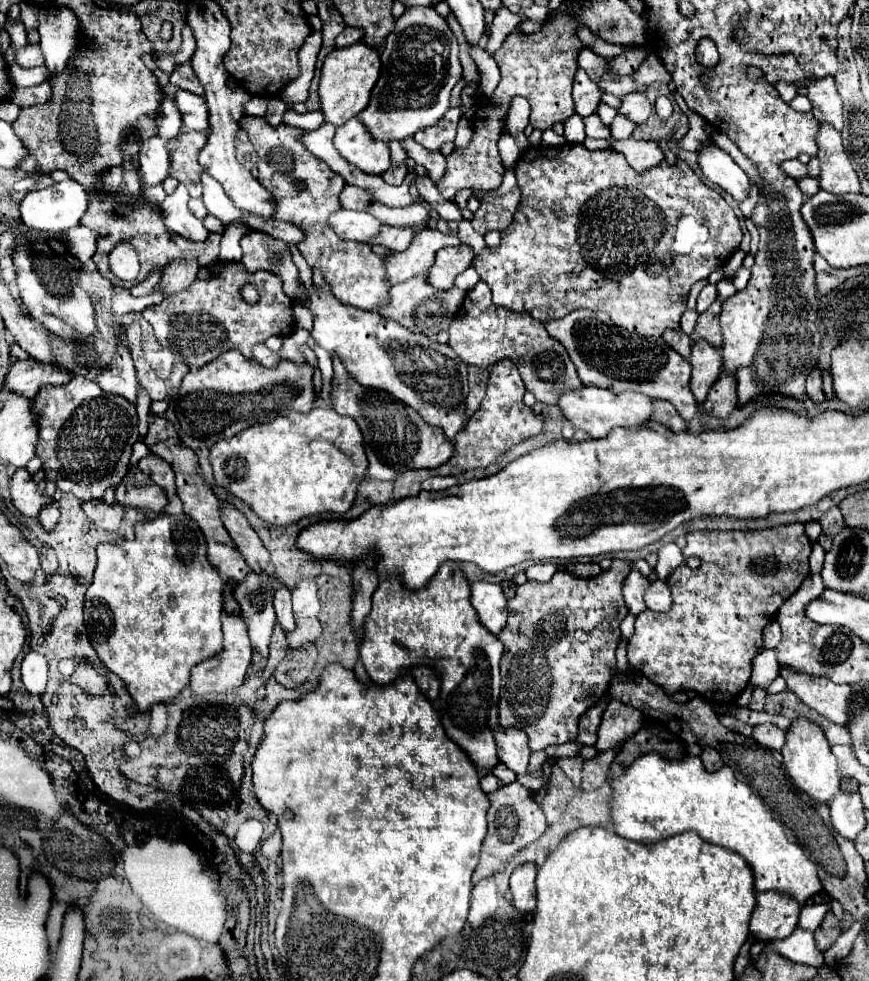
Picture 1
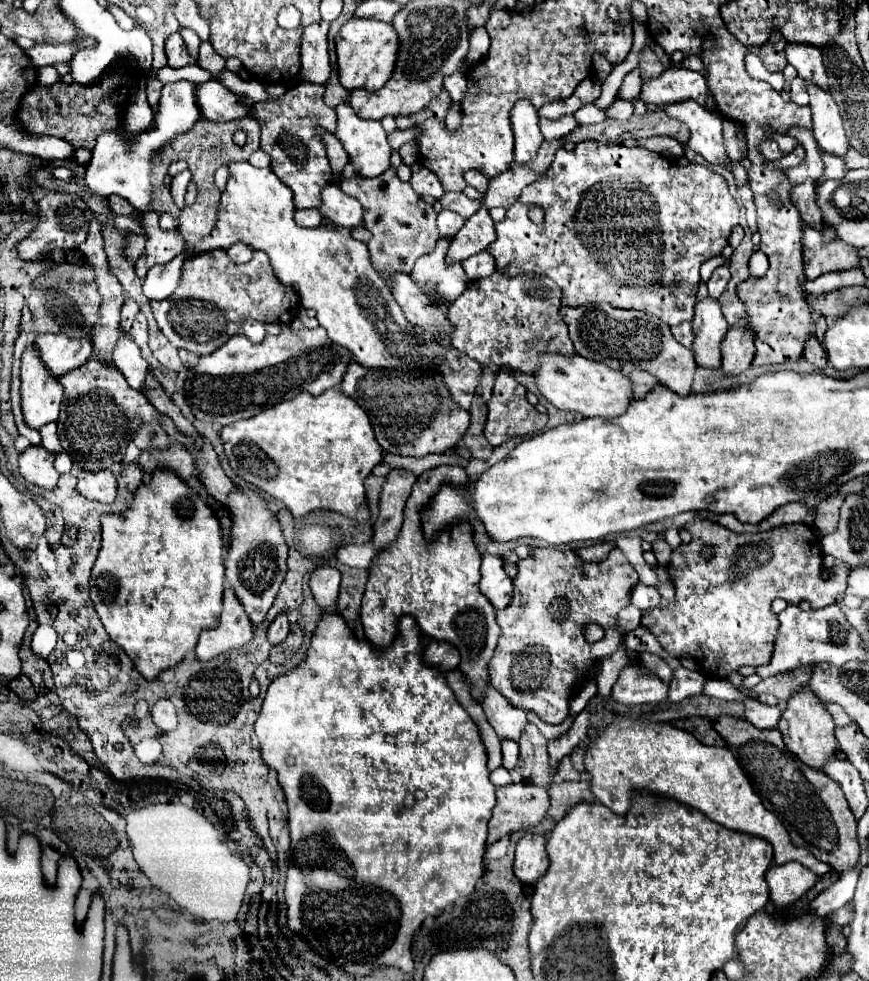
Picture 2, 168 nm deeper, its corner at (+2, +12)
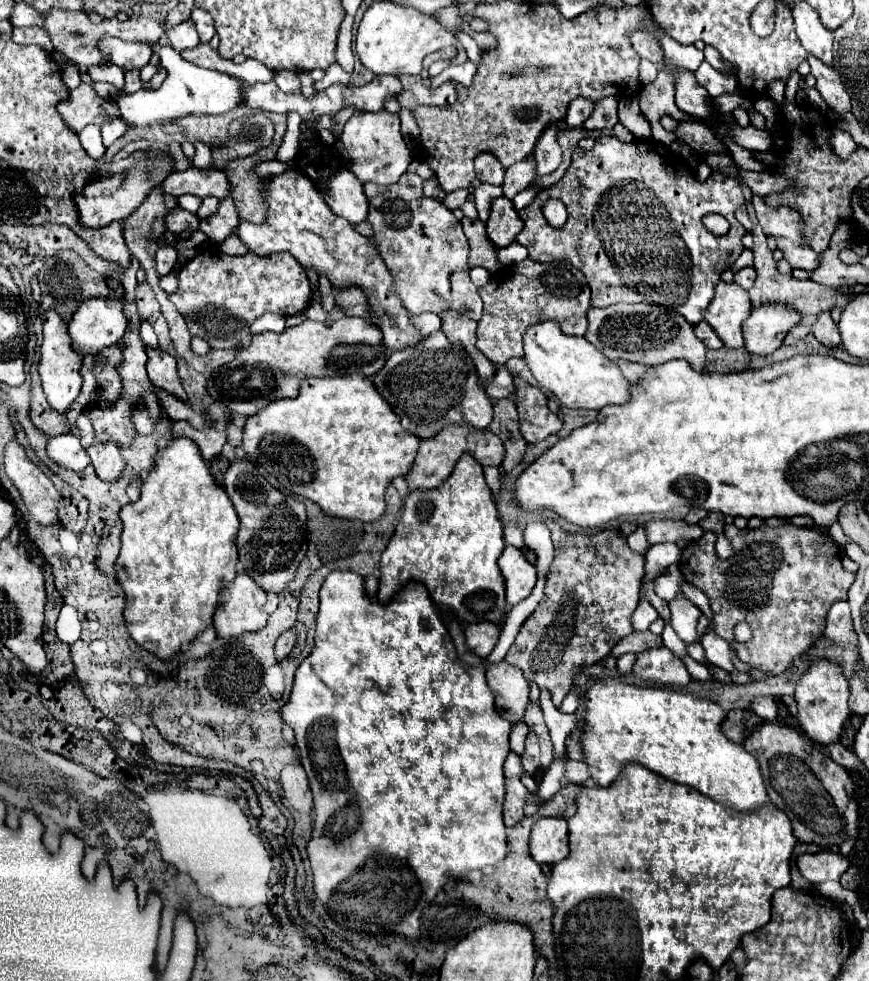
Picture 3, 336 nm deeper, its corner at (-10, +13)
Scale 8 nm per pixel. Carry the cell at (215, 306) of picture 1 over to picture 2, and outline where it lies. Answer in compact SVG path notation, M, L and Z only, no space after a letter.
M215 249L201 255L191 255L181 269L181 281L177 291L163 301L151 301L153 315L159 329L177 349L187 349L197 355L211 355L233 335L241 333L245 319L257 319L263 323L291 323L299 313L299 297L281 285L273 275L267 253L255 251L249 263L233 263L223 249Z

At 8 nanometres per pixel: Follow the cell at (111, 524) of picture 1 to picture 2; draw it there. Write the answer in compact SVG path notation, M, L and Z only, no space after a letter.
M81 469L77 489L87 499L93 499L99 503L113 503L117 495L117 481L109 469L103 469L101 473L85 473Z

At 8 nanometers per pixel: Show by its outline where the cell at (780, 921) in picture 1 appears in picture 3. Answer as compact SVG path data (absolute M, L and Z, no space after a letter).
M821 850L817 854L801 854L797 858L797 868L805 880L817 886L827 880L839 880L849 868L849 862L833 850Z

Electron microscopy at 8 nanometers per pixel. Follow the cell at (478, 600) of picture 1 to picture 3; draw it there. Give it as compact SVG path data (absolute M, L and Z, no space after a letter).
M505 546L501 558L499 558L499 570L505 578L505 590L507 590L507 602L519 604L521 600L525 600L533 586L535 586L535 576L537 570L533 564L529 564L521 550L513 548L513 546Z

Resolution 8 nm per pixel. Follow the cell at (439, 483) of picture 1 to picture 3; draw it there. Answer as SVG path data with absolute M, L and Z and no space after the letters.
M465 454L439 488L417 490L405 498L401 522L381 554L377 600L379 604L389 604L413 580L429 590L437 608L455 614L463 622L501 624L507 602L497 558L503 548L503 528L491 500L491 490L485 484L483 468L471 454Z

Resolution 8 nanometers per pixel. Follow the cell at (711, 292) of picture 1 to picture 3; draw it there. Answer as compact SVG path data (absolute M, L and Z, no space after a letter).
M749 266L749 268L741 268L739 272L735 272L735 284L739 284L743 290L749 290L755 282L755 270Z

